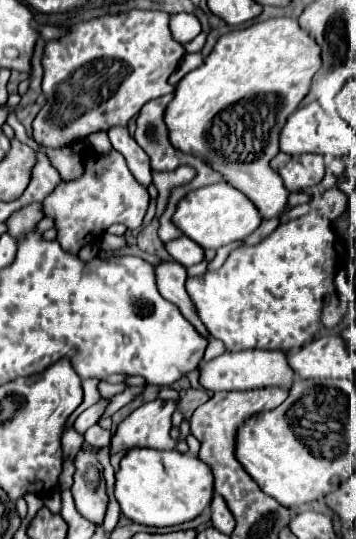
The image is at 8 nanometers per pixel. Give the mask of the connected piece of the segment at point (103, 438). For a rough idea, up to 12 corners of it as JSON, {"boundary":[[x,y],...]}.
{"boundary":[[93,425],[85,441],[95,447],[109,447],[111,431]]}

